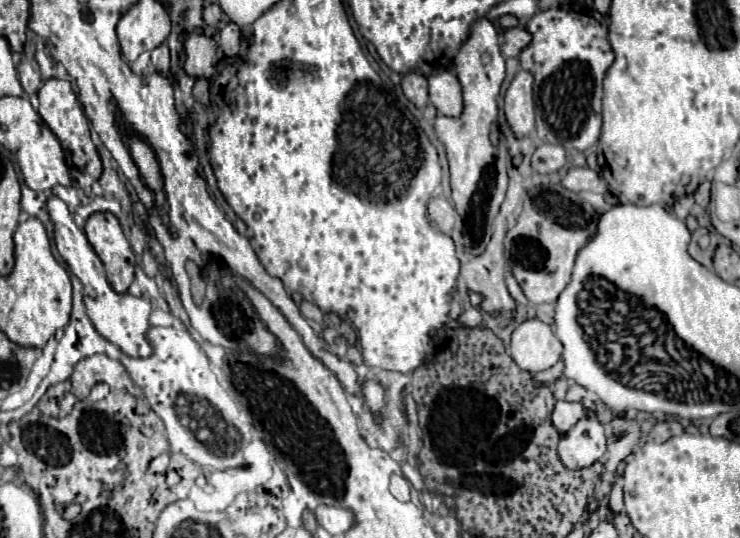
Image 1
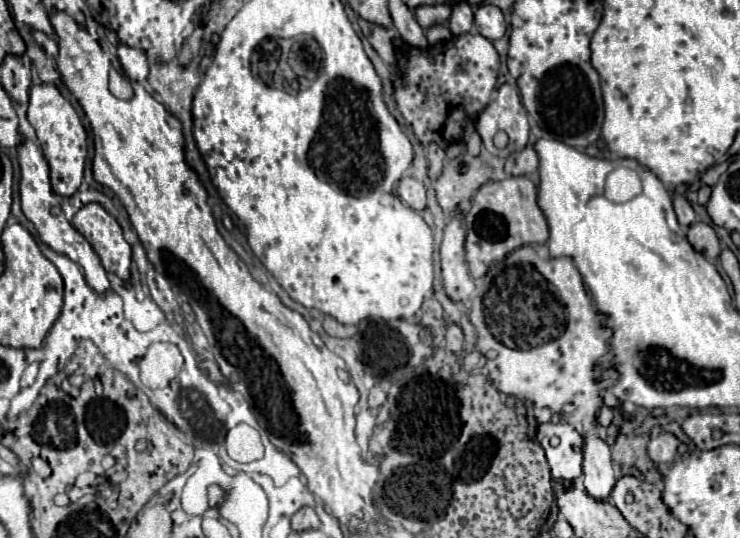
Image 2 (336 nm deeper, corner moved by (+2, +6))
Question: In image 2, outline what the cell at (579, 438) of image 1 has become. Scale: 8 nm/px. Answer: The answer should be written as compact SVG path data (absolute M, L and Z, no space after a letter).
M565 422L539 424L537 438L545 450L551 476L555 480L575 480L581 476L583 436Z

